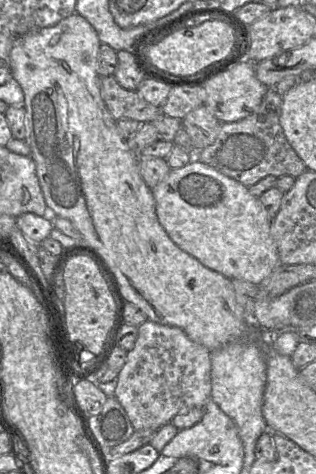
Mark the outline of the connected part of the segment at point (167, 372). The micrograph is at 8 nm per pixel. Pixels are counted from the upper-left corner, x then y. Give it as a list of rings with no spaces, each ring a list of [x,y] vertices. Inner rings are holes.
[[[146,319],[138,327],[138,337],[134,348],[127,352],[126,363],[117,376],[114,397],[127,413],[135,430],[158,430],[170,423],[183,408],[202,407],[211,399],[210,351],[192,341],[183,330],[161,325]]]

